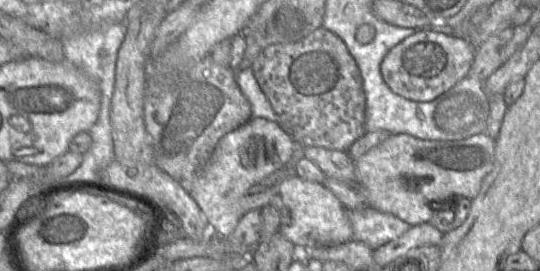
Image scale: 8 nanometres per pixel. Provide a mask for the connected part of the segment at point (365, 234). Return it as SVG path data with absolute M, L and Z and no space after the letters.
M370 207L347 210L353 229L353 240L367 244L372 250L404 234L411 226L396 216Z

